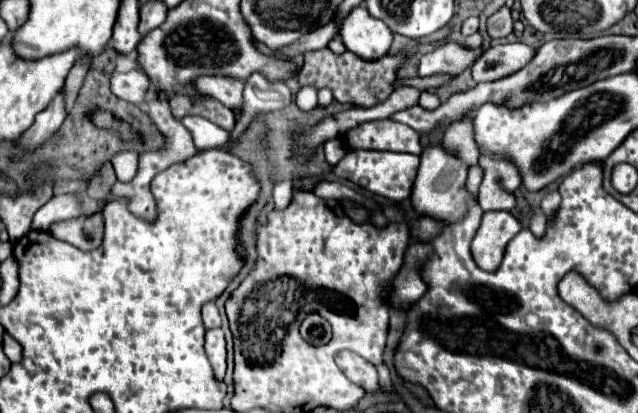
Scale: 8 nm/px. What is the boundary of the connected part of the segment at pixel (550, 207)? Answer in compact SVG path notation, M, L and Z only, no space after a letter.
M557 191L549 193L549 195L543 199L543 203L541 203L541 209L543 209L543 213L545 213L547 221L551 219L551 215L555 215L555 213L557 213L559 205L561 205L561 195L559 195Z

